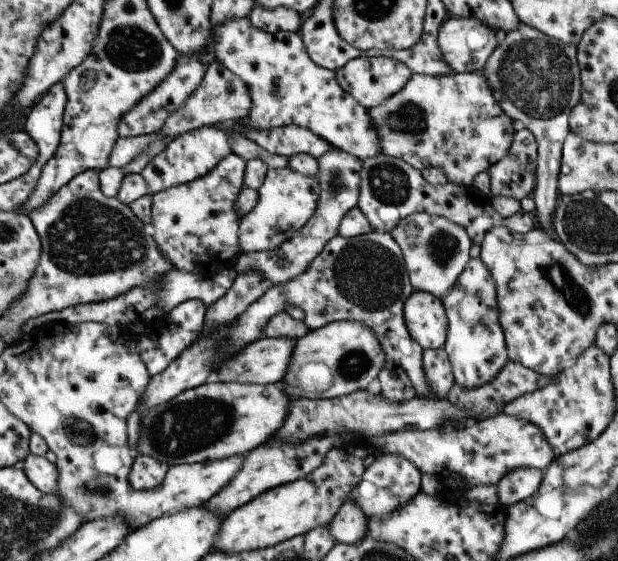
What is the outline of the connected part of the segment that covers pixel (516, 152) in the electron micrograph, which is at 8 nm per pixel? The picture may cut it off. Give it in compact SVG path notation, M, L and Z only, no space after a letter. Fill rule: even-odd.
M517 125L508 152L486 170L490 178L489 198L504 196L519 200L527 197L534 187L536 158L532 132Z

